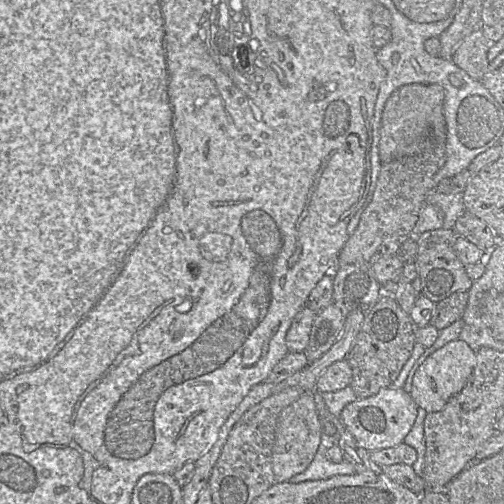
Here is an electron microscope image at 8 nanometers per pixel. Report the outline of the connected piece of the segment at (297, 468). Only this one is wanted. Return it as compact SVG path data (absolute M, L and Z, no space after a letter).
M304 392L300 398L285 407L279 414L272 447L272 468L276 483L287 482L293 476L304 472L319 448L322 423L316 409L313 392Z

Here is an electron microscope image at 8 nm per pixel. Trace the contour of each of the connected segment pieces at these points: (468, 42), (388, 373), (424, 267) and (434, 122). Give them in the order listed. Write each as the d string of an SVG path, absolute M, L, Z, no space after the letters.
M481 28L472 32L456 49L451 61L471 78L481 81L489 66L490 42Z
M381 295L377 303L366 312L360 331L345 358L352 371L350 387L358 399L371 397L381 389L388 388L393 384L412 354L416 343L415 328L409 314L401 309L392 296Z
M436 229L424 232L417 238L417 254L415 265L421 280L421 294L438 303L451 294L459 291L469 291L472 280L467 276L465 266L454 250L456 235L454 229Z
M408 84L394 91L385 103L381 118L379 157L382 164L414 155L433 128L445 121L443 114L444 89L438 84Z

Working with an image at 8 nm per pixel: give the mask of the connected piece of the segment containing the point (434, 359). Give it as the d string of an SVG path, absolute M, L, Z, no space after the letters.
M462 340L451 341L430 355L418 368L413 377L410 396L427 413L439 412L453 396L461 392L475 365L475 351Z

